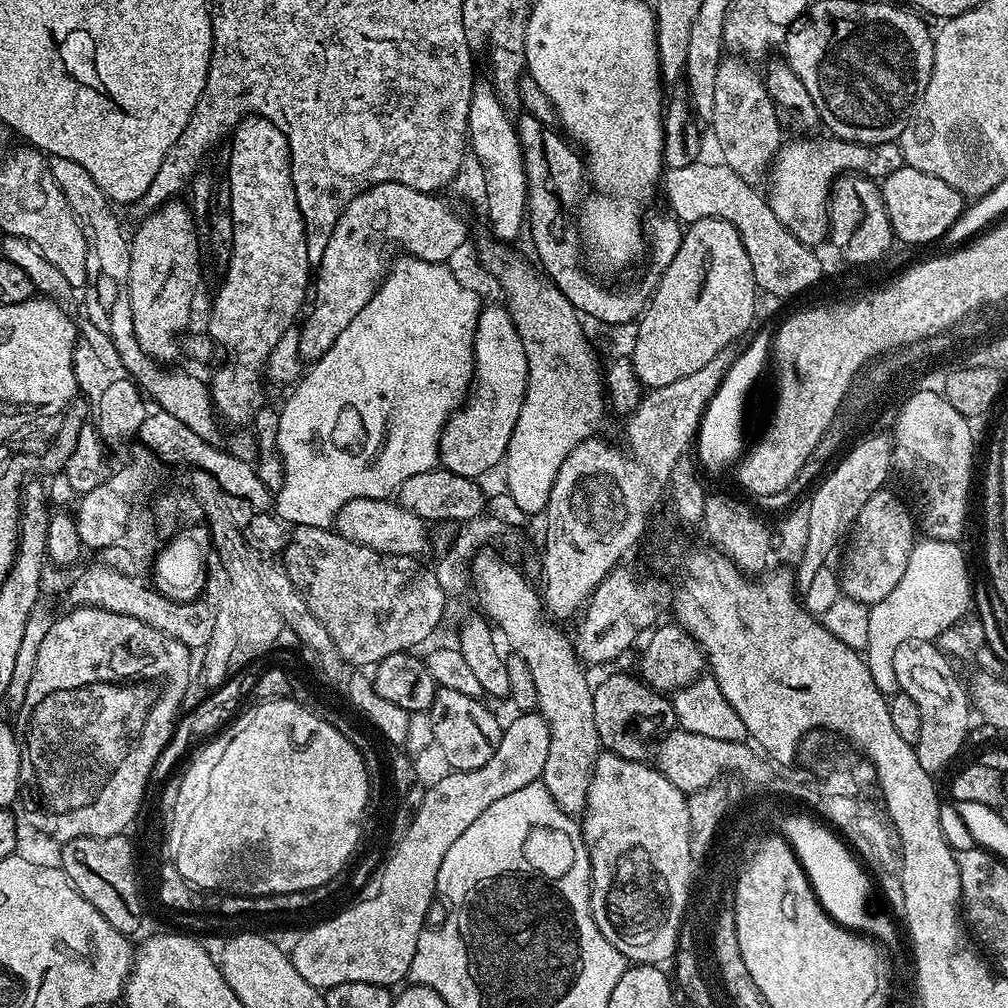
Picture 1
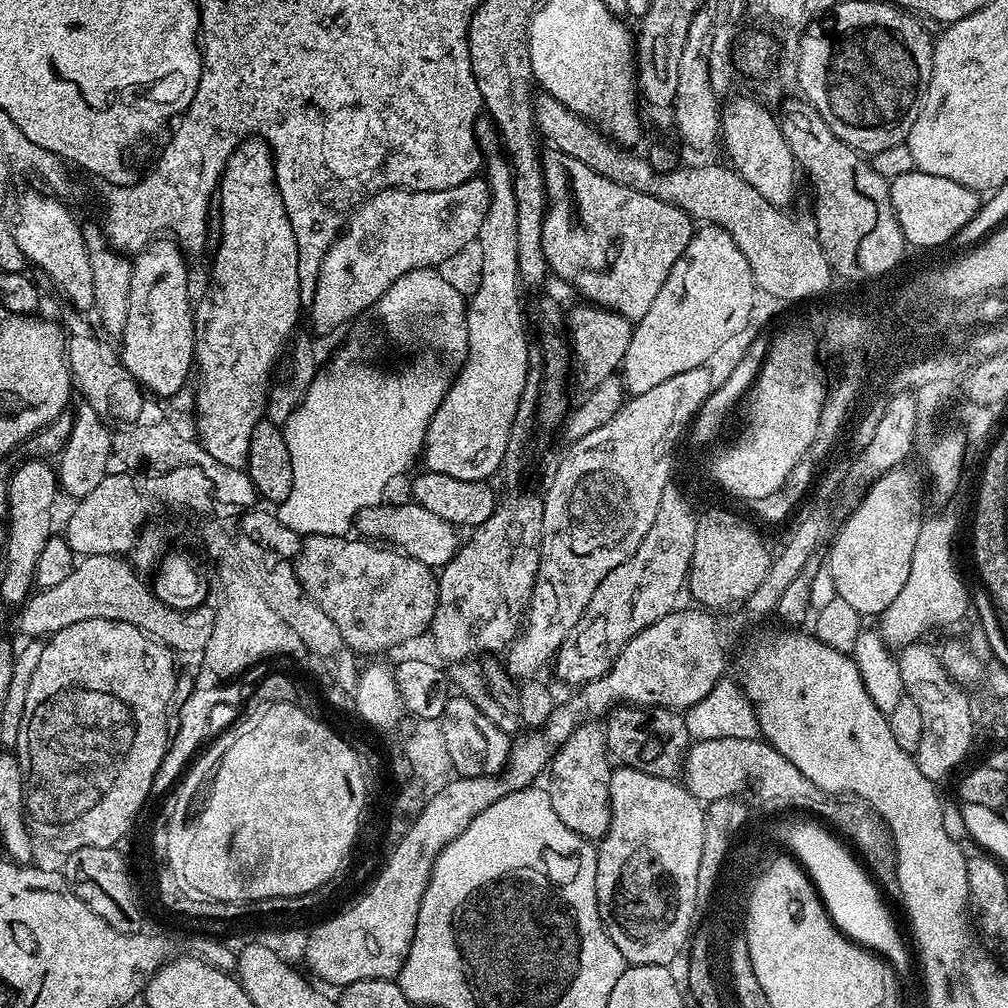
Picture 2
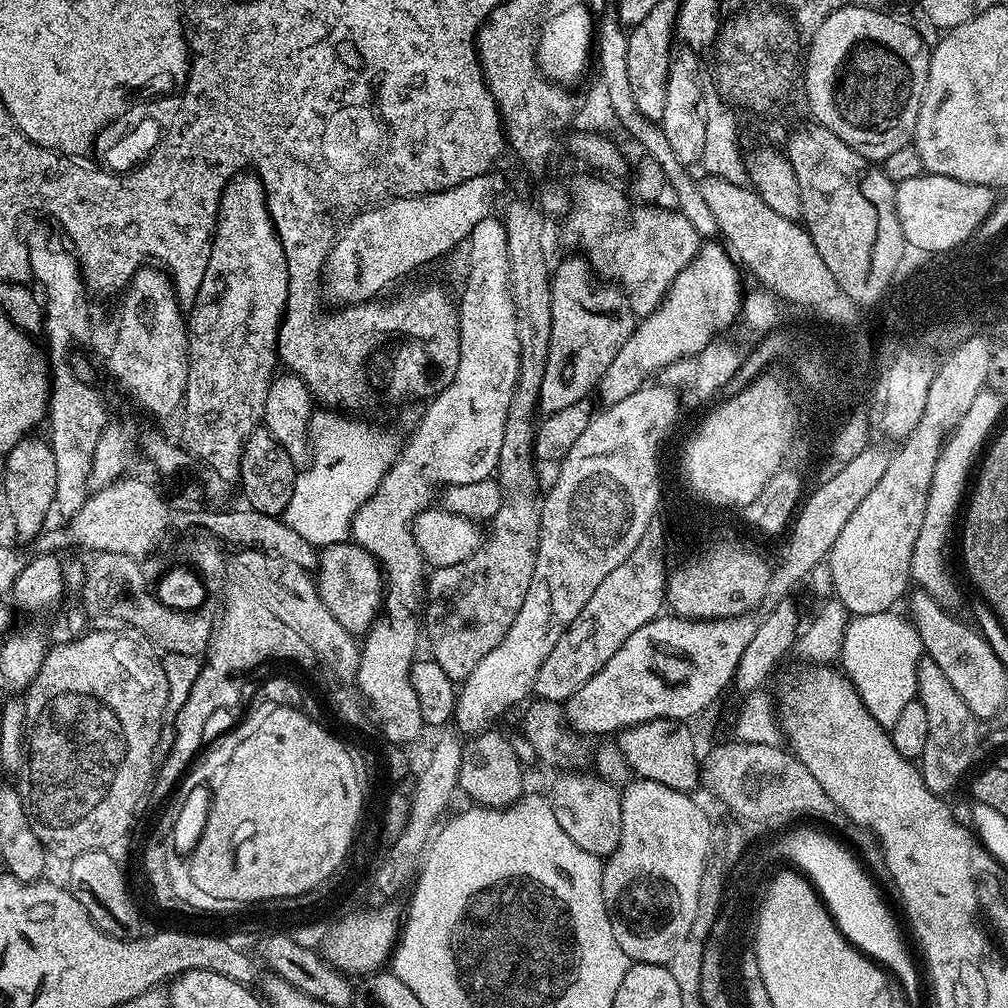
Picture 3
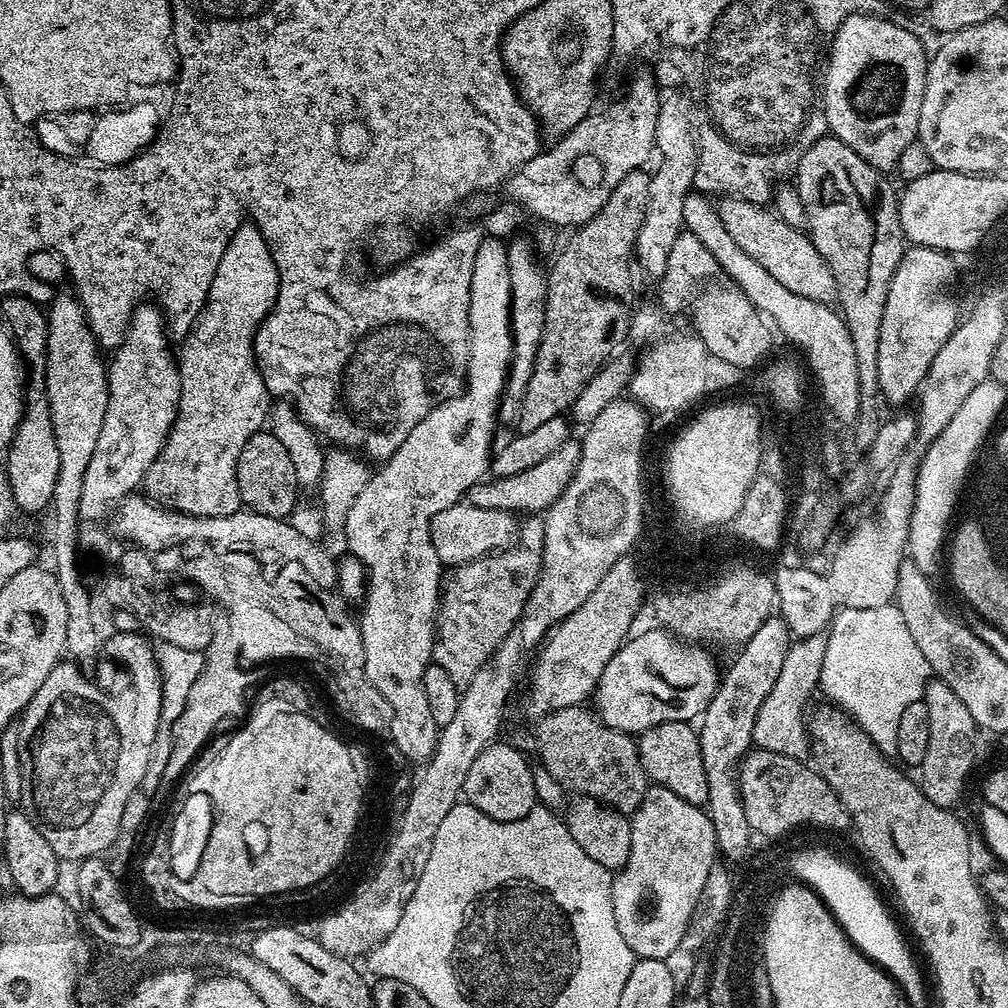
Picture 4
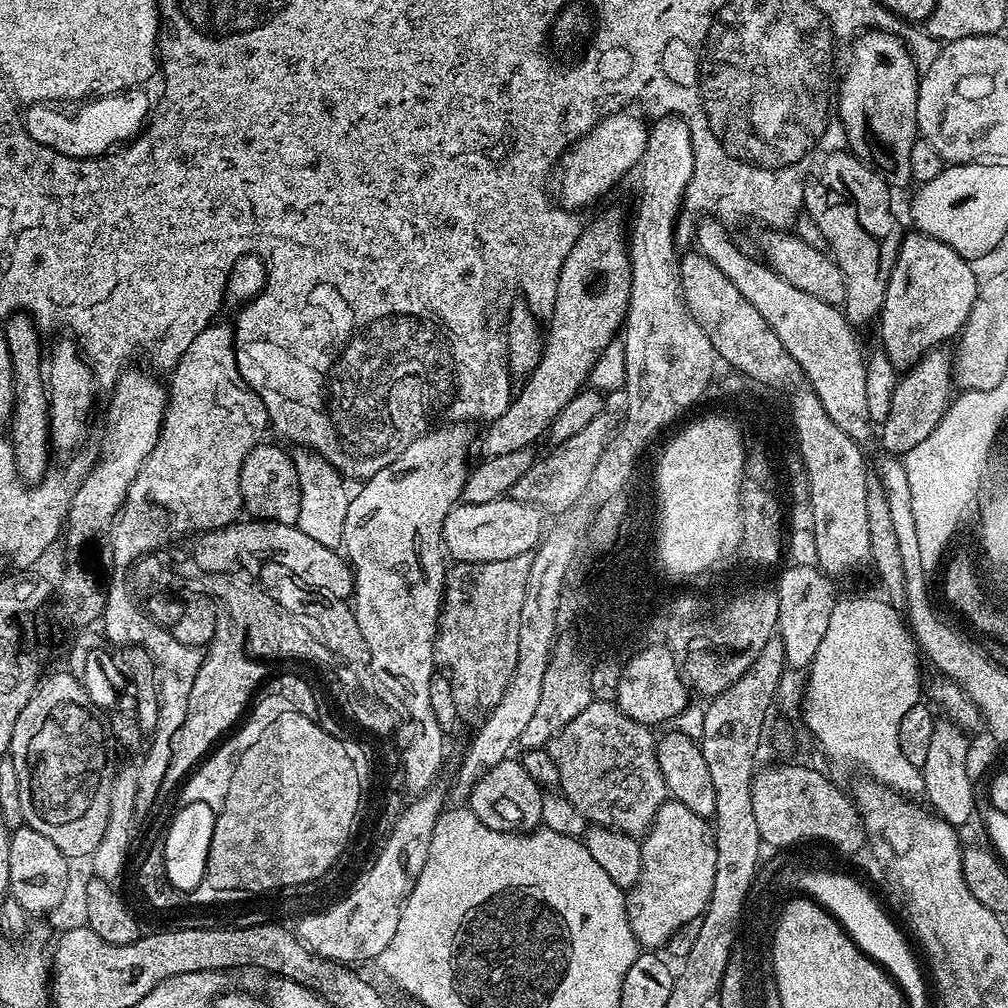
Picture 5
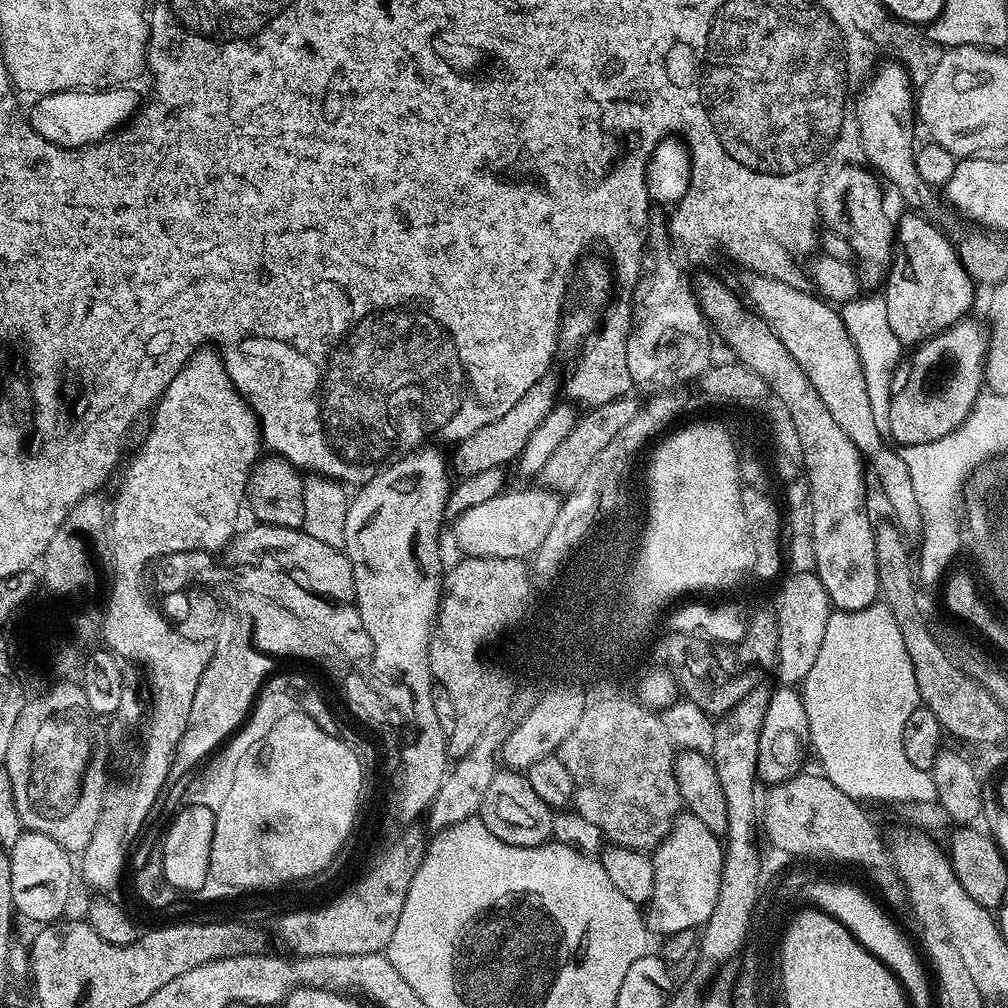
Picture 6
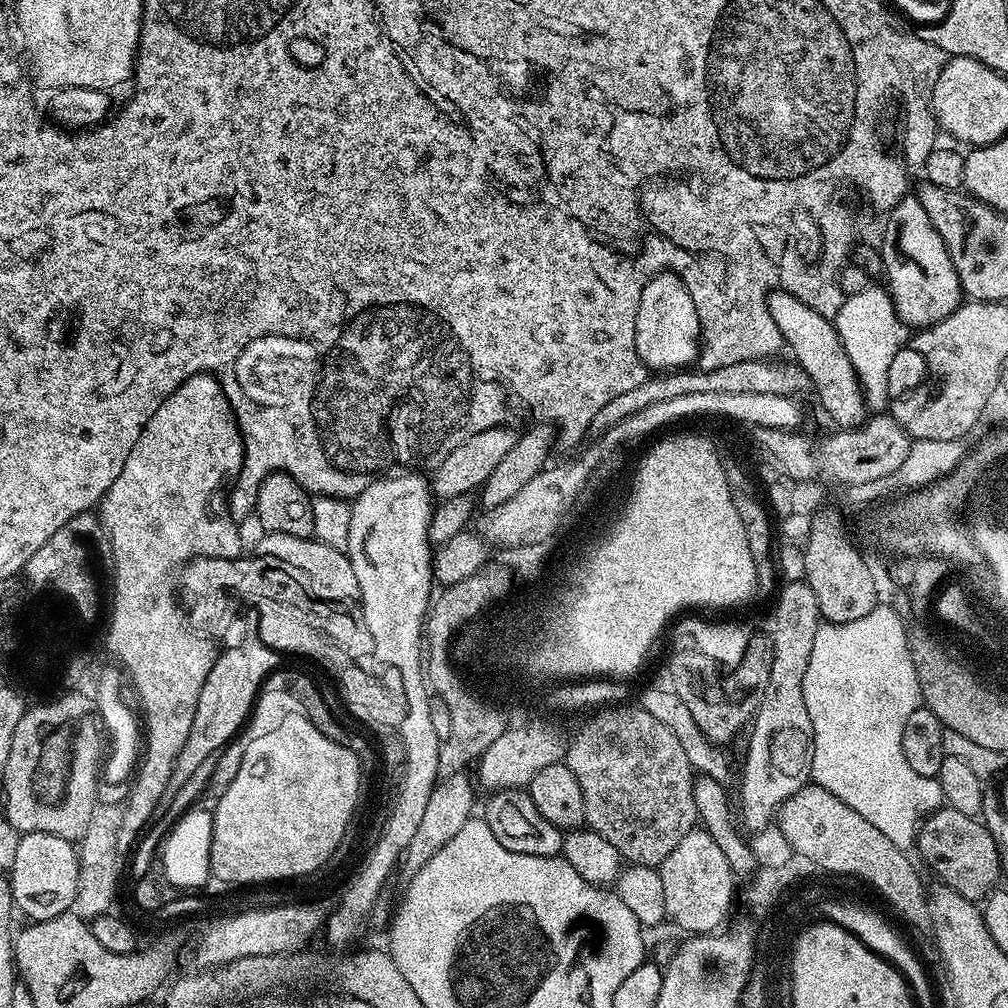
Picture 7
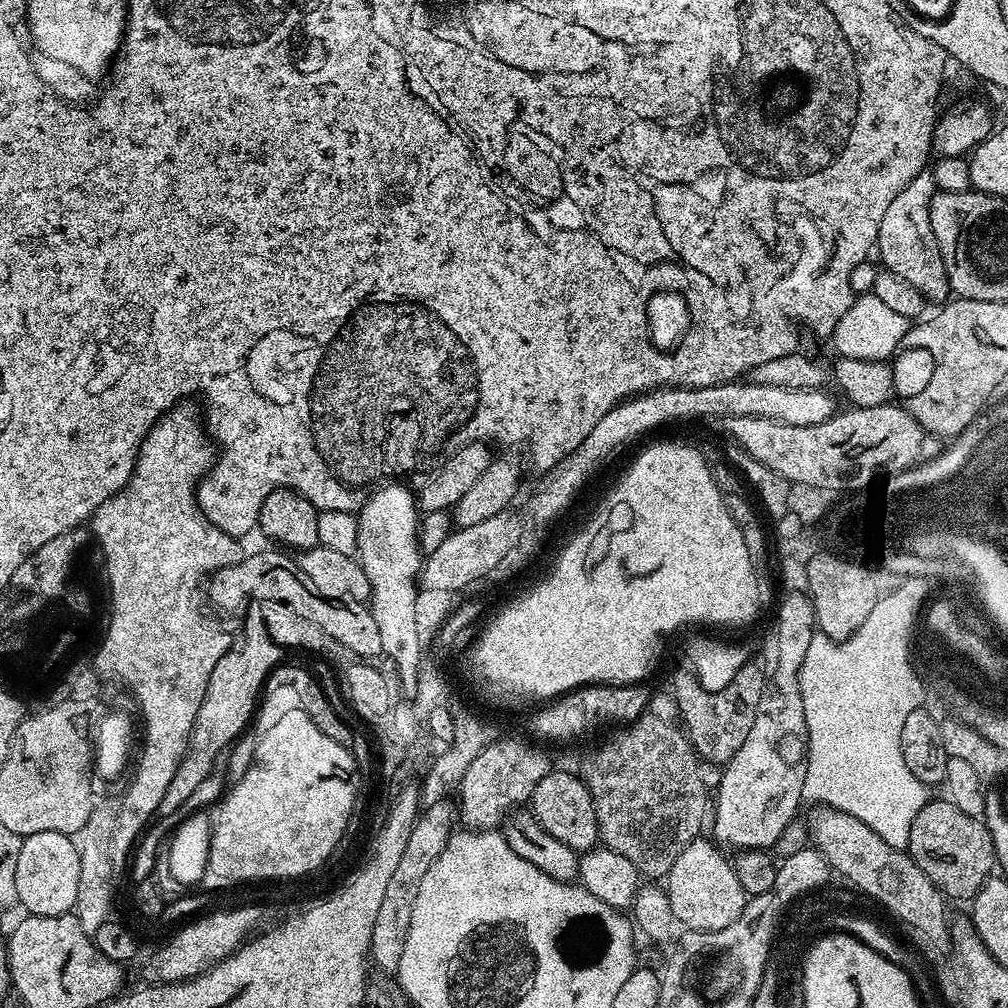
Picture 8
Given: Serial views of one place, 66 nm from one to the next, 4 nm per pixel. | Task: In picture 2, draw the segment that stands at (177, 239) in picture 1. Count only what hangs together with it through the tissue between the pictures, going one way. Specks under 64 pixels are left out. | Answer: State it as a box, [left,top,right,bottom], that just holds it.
[118,238,194,398]

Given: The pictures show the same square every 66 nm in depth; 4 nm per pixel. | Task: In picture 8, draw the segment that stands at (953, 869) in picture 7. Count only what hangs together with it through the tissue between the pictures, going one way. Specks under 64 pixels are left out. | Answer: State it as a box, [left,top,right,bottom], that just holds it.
[906,798,997,901]

